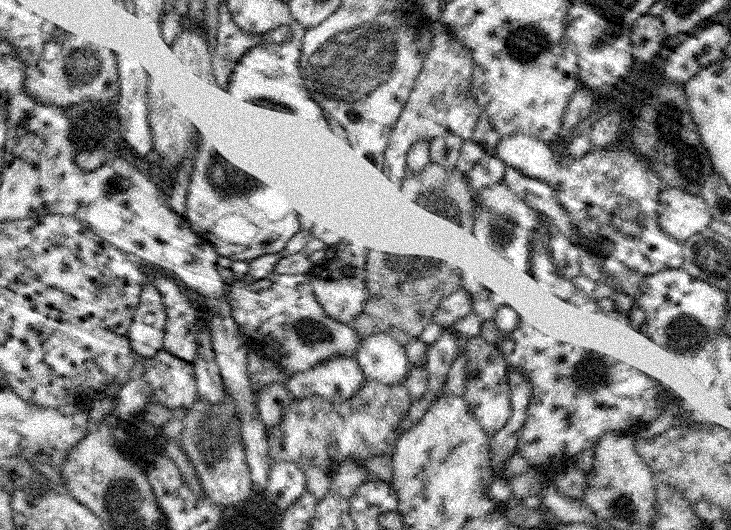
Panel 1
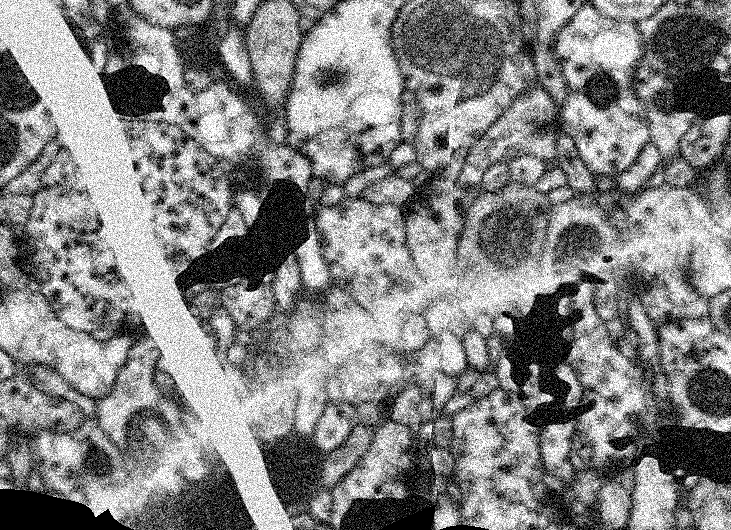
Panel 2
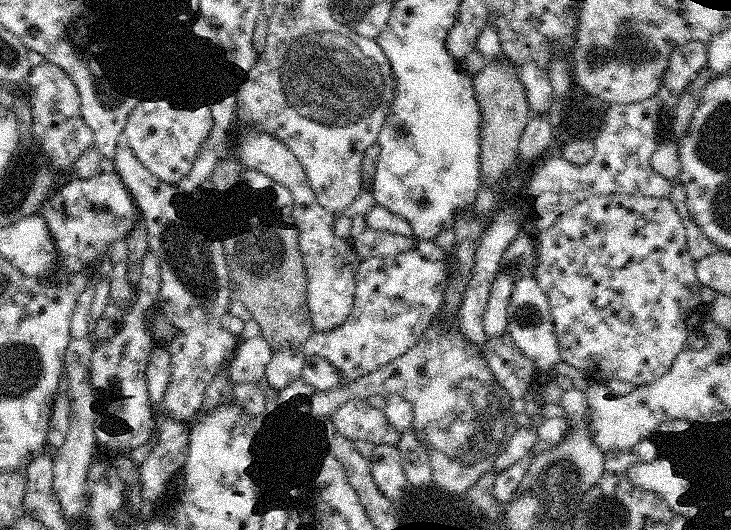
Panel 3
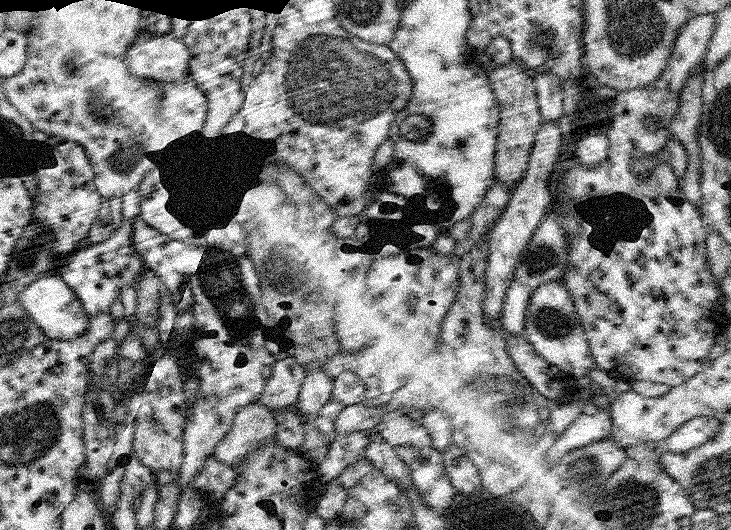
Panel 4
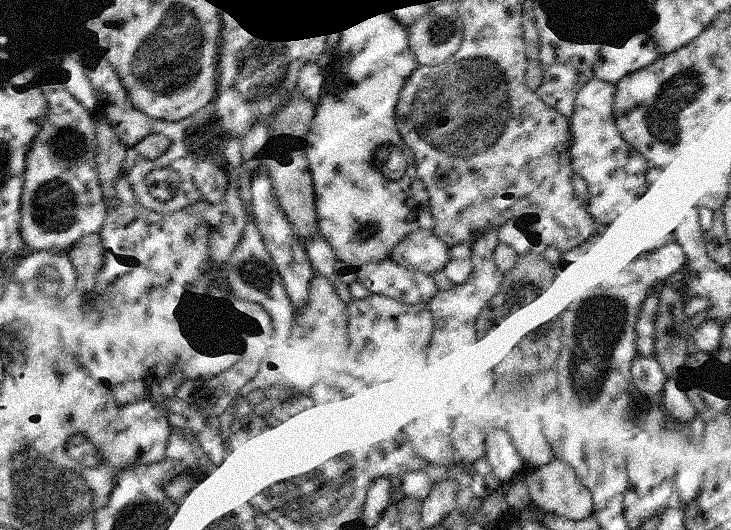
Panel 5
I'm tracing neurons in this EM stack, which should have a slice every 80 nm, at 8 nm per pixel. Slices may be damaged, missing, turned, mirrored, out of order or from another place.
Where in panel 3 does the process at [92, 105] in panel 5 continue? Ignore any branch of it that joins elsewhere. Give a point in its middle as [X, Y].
[725, 49]

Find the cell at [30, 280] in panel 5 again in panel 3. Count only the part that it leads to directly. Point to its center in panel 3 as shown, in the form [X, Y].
[725, 272]

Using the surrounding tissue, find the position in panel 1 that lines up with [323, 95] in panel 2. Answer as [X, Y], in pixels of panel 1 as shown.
[220, 190]

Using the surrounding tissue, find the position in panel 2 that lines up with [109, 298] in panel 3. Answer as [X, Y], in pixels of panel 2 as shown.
[619, 316]

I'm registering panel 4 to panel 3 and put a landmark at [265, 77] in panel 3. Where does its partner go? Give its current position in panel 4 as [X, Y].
[268, 86]

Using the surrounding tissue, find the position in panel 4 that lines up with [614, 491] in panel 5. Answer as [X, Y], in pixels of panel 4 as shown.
[193, 439]

